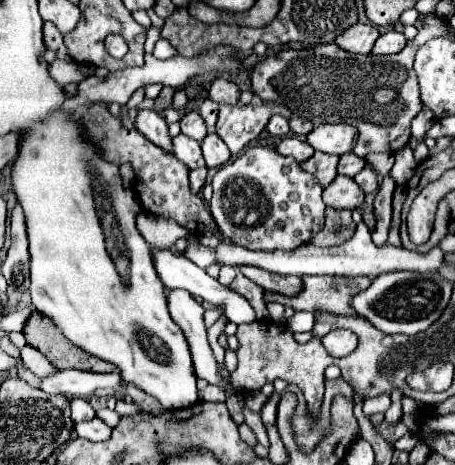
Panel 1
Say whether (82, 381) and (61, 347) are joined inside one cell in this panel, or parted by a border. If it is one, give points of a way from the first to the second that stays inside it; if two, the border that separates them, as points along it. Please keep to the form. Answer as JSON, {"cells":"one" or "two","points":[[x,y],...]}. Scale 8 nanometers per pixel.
{"cells":"two","points":[[60,371],[64,369],[77,369],[96,373],[109,373],[117,370]]}

